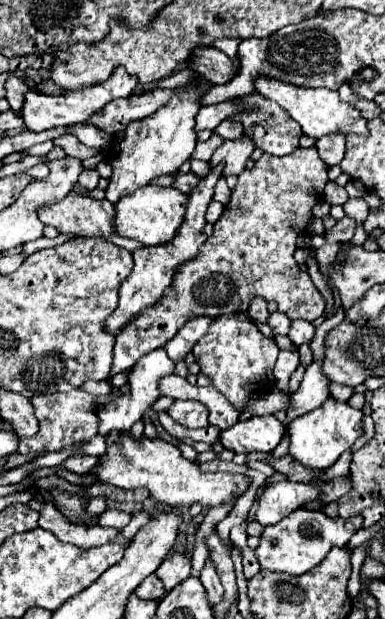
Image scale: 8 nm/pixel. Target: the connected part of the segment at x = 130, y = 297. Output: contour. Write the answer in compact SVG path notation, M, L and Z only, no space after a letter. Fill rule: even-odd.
M213 166L209 168L209 174L203 176L199 180L199 184L189 192L189 202L187 202L187 212L185 212L185 218L183 218L183 224L181 228L177 230L177 234L173 236L171 242L165 242L165 244L159 244L159 246L143 246L143 248L137 248L133 252L133 260L135 260L135 266L131 270L131 274L123 280L121 284L121 290L119 290L119 306L117 310L107 318L105 322L105 330L111 332L111 334L119 334L119 330L123 330L123 326L135 316L139 314L141 310L145 310L147 306L153 306L163 290L171 284L171 278L175 274L175 268L179 264L183 264L185 260L191 260L201 242L207 240L207 234L203 234L203 228L205 228L205 212L207 212L207 206L209 202L213 200L213 188L217 184L217 180L221 178L221 172L223 172L223 166Z

